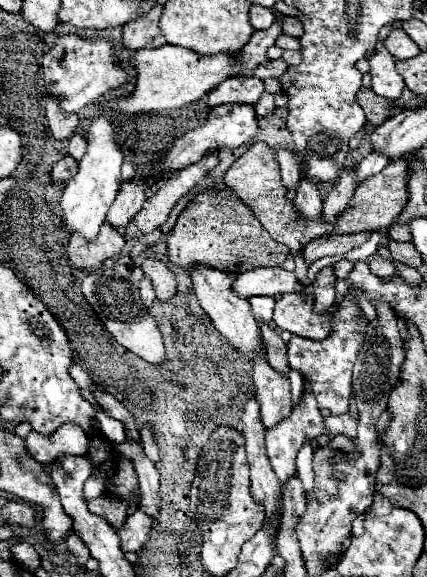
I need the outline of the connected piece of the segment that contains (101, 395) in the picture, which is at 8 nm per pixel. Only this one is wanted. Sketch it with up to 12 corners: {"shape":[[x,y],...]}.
{"shape":[[96,390],[96,402],[112,418],[134,424],[132,414],[114,396]]}

